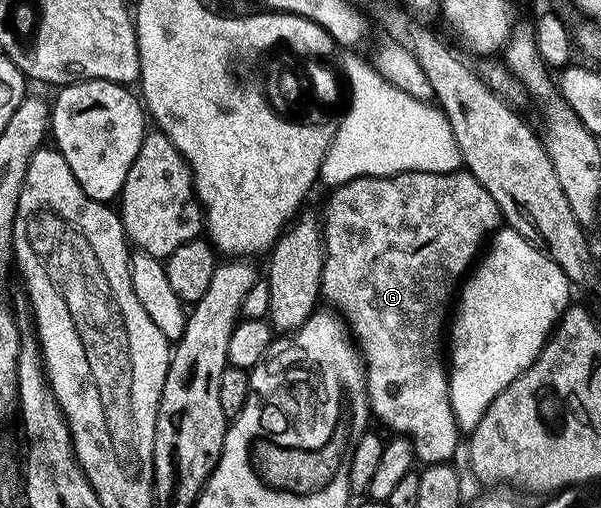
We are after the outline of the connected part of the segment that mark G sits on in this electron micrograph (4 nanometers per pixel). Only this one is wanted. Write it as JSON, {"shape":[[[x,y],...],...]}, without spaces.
{"shape":[[[467,171],[453,173],[403,172],[399,176],[390,177],[356,177],[344,185],[335,186],[329,193],[332,194],[329,195],[328,202],[324,205],[324,217],[322,216],[324,266],[322,267],[320,292],[323,300],[325,302],[328,300],[333,305],[329,306],[342,318],[362,354],[368,379],[368,407],[371,416],[375,420],[377,417],[378,420],[385,421],[392,428],[393,434],[407,437],[415,448],[417,458],[421,462],[424,461],[425,466],[451,462],[456,445],[462,441],[462,430],[456,424],[456,416],[450,403],[446,353],[445,350],[444,353],[440,350],[440,336],[443,333],[445,336],[446,322],[450,317],[450,306],[457,296],[462,278],[469,272],[473,262],[477,260],[485,242],[501,228],[502,218],[498,203],[494,203],[494,199],[490,199],[490,191],[486,191],[486,187],[482,187],[482,183],[478,183],[478,179],[474,179]]]}

